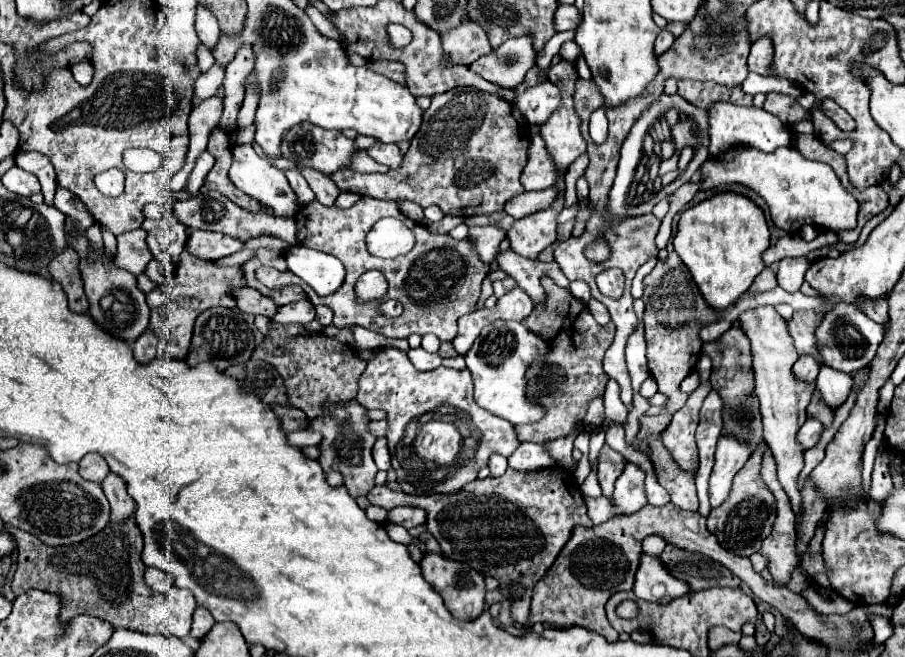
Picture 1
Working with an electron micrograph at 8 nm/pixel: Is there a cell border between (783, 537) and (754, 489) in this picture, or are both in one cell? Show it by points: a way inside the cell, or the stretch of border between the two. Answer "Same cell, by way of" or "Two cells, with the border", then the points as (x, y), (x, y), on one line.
Two cells, with the border (760, 552), (765, 539), (771, 535), (777, 518), (776, 499), (773, 492), (765, 485), (765, 482), (762, 482), (762, 463)

